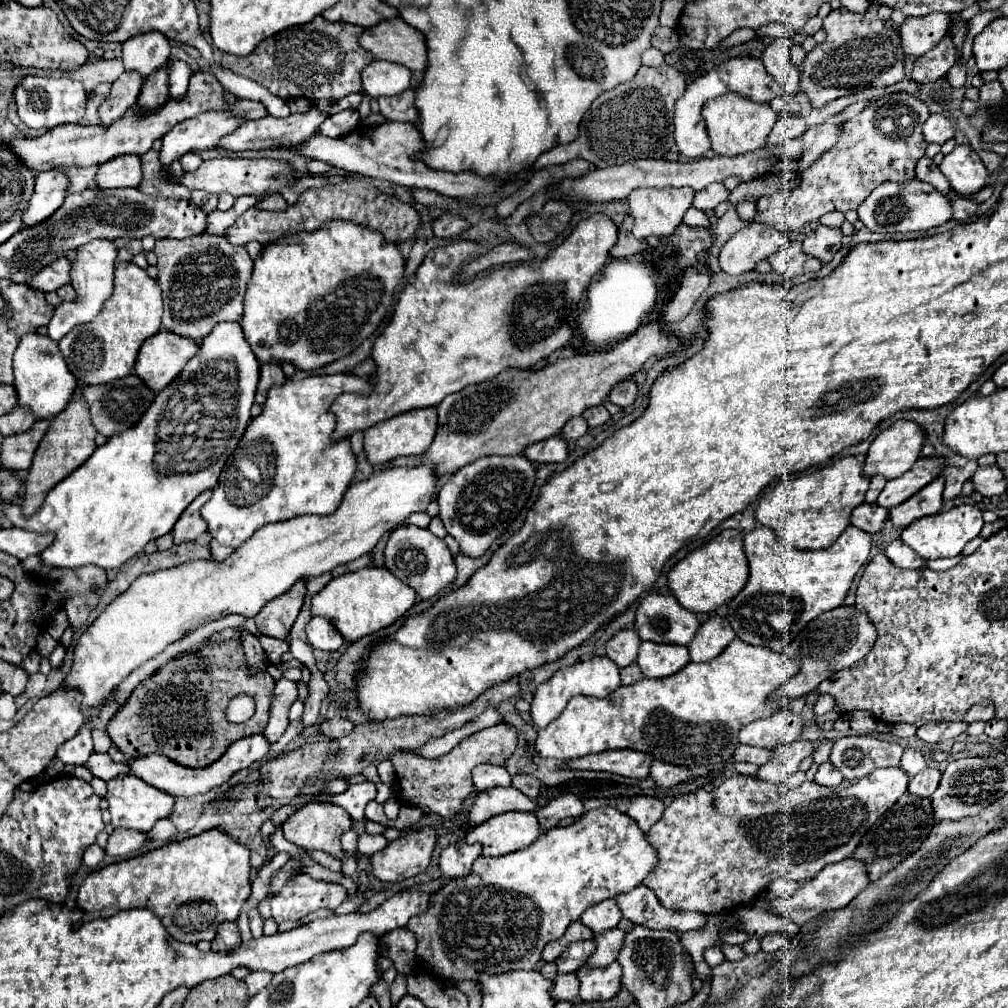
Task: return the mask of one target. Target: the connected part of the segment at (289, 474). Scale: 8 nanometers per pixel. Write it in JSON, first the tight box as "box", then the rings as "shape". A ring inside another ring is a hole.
{"box":[201,374,371,562],"shape":[[[323,374],[307,376],[299,382],[287,380],[269,390],[263,412],[251,420],[241,444],[229,456],[211,500],[201,508],[215,562],[223,562],[245,538],[265,524],[303,514],[327,516],[339,508],[357,468],[349,440],[331,440],[335,420],[329,414],[329,406],[345,392],[369,394],[371,378]]]}

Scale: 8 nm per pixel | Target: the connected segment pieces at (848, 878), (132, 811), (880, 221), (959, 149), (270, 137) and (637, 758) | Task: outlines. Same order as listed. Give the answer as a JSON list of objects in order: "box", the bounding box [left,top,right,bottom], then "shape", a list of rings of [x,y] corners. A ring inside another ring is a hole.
[{"box":[769,858,869,926],"shape":[[[847,858],[841,860],[837,864],[829,864],[827,868],[823,868],[813,880],[805,882],[803,886],[797,888],[797,892],[789,898],[775,898],[769,904],[773,904],[773,908],[777,908],[777,912],[781,912],[781,916],[789,918],[791,922],[803,926],[805,922],[817,918],[823,912],[829,910],[839,910],[849,906],[849,902],[869,886],[869,876],[865,876],[865,864],[861,864],[859,860]]]},{"box":[107,774,175,832],"shape":[[[123,774],[107,782],[107,802],[109,802],[109,812],[111,812],[111,824],[115,828],[137,828],[143,832],[149,832],[157,820],[169,818],[175,798],[153,788],[151,784],[145,784],[141,778],[133,774]]]},{"box":[857,178,951,232],"shape":[[[917,178],[905,184],[885,182],[877,186],[871,196],[857,208],[859,220],[871,232],[915,232],[915,230],[931,230],[947,220],[951,220],[951,204],[947,196],[941,196],[931,184],[925,184]]]},{"box":[939,144,989,196],"shape":[[[967,144],[955,146],[955,150],[945,156],[939,168],[949,180],[951,188],[961,196],[977,194],[989,180],[987,168],[983,166],[979,154]]]},{"box":[221,104,329,152],"shape":[[[313,104],[307,112],[303,114],[291,114],[287,118],[273,118],[273,116],[265,116],[261,120],[247,120],[247,124],[243,124],[241,128],[237,128],[231,136],[221,138],[221,148],[231,150],[231,152],[243,152],[243,150],[263,150],[263,148],[271,148],[273,144],[297,144],[297,140],[305,140],[305,136],[311,136],[313,132],[317,132],[317,128],[323,124],[323,120],[329,114],[325,110],[321,110],[317,104]]]},{"box":[563,750,649,778],"shape":[[[617,750],[617,752],[603,752],[593,756],[581,756],[577,760],[565,762],[563,768],[567,770],[599,770],[599,772],[611,772],[627,778],[647,778],[649,772],[649,756],[641,752],[629,752],[629,750]]]}]

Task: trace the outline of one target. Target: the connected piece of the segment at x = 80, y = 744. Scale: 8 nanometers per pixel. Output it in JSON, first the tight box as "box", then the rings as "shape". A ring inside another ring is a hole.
{"box":[57,724,93,766],"shape":[[[85,724],[85,728],[81,728],[81,732],[77,732],[75,738],[61,744],[61,748],[57,750],[57,758],[63,764],[71,764],[71,766],[85,764],[91,754],[93,754],[93,742],[91,742],[91,726],[89,724]]]}

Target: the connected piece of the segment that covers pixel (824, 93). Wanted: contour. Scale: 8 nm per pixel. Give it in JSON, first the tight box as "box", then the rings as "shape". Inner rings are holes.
{"box":[801,8,905,108],"shape":[[[845,8],[831,10],[823,20],[823,28],[827,30],[827,40],[807,54],[801,68],[801,90],[813,106],[821,108],[835,98],[865,88],[885,88],[905,76],[901,40],[893,28],[885,26],[875,10],[867,14],[853,14]]]}

